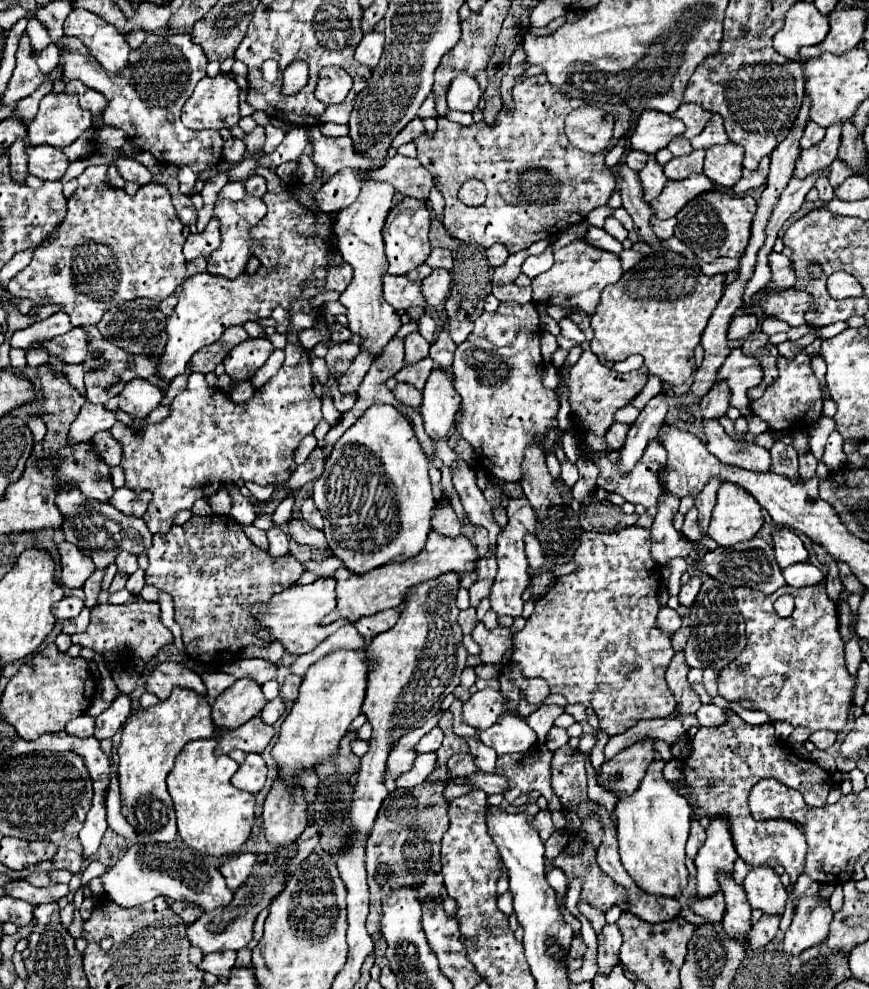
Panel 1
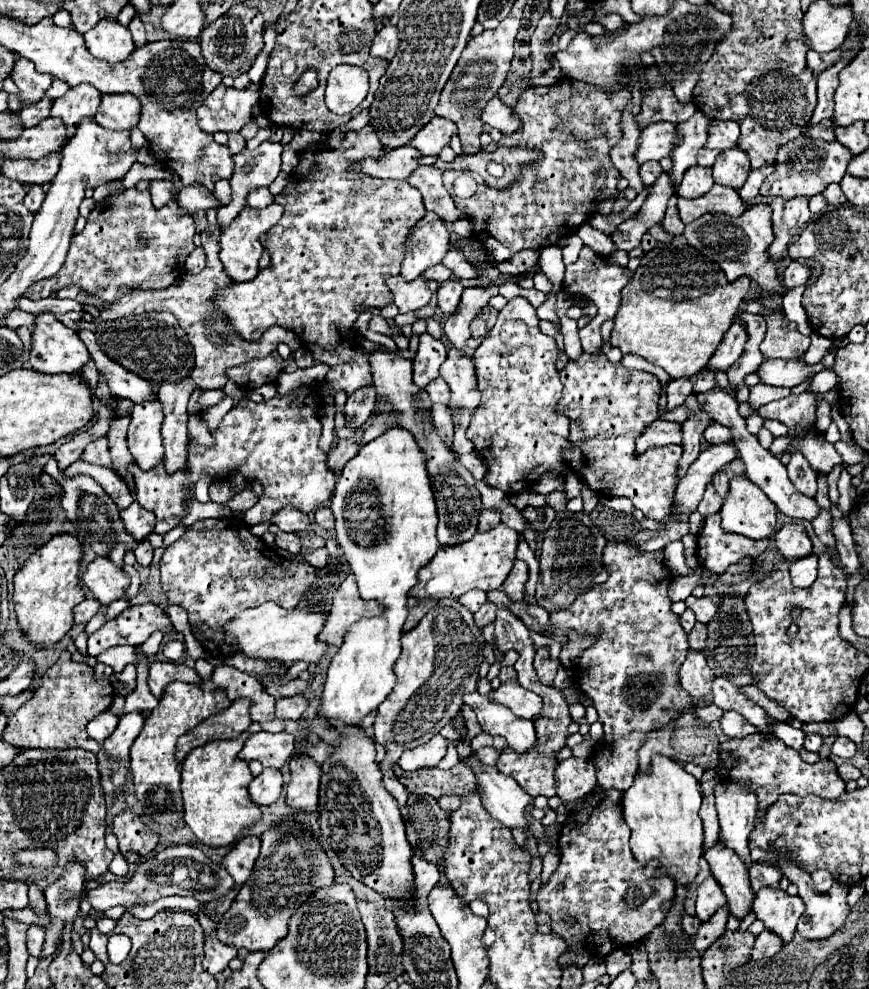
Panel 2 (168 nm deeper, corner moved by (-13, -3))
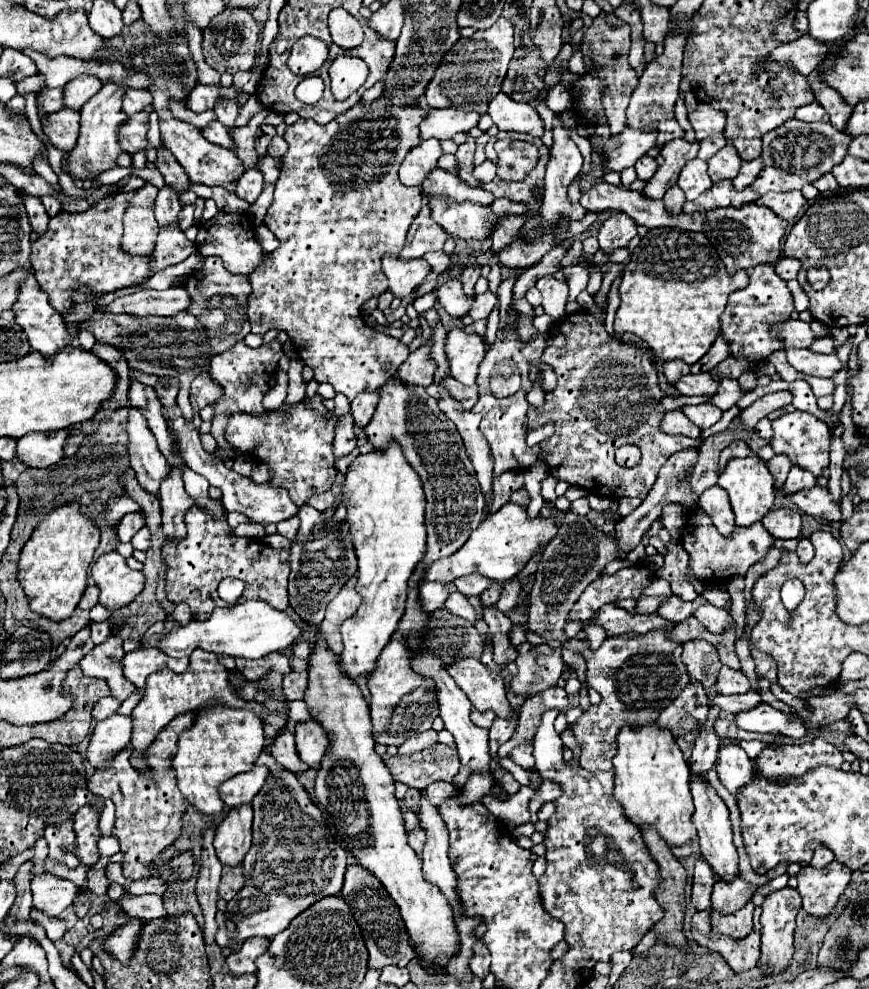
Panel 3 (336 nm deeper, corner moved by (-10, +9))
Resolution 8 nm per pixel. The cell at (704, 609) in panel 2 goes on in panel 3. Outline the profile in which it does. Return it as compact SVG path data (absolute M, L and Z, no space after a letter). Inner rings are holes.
M704 602L702 606L698 606L698 610L696 610L694 616L696 616L696 618L702 622L702 626L708 628L708 632L712 632L712 634L722 634L728 626L734 624L730 612L724 612L722 608L716 608L716 606L708 604L708 602Z

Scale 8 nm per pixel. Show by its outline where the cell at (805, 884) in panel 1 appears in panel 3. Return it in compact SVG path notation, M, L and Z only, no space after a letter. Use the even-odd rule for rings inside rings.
M816 848L816 852L814 852L814 856L812 856L812 860L810 860L810 866L814 866L814 868L824 868L826 864L830 864L834 860L834 852L830 850L830 848Z

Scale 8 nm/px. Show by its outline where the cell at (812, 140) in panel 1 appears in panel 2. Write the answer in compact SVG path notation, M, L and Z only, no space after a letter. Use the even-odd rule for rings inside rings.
M823 120L817 126L809 128L809 136L813 140L827 140L827 142L831 142L831 140L835 140L835 132L833 130L835 130L833 122L831 120Z

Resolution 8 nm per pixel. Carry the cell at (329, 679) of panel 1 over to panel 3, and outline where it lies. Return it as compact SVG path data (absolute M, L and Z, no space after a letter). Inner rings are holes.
M392 442L386 450L358 456L352 462L342 482L342 494L348 498L346 522L350 524L358 554L356 592L362 596L362 604L358 612L342 624L344 652L340 666L350 678L356 678L374 670L382 648L390 642L404 614L408 580L426 552L424 490L400 446Z

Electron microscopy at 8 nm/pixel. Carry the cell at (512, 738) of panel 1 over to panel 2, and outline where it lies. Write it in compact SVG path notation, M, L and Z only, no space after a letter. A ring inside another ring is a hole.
M479 692L465 694L463 702L473 708L483 732L491 736L503 736L513 752L529 752L535 746L535 724L533 720L515 718L505 706L491 702L491 698Z

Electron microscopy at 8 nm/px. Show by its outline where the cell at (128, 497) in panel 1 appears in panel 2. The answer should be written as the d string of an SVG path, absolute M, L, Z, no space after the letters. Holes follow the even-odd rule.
M133 502L129 508L121 512L121 518L125 522L125 530L135 536L135 540L147 538L155 528L155 514L147 512L143 506Z

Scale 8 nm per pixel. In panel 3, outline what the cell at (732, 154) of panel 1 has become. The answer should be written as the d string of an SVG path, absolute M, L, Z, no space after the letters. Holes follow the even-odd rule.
M730 144L724 146L722 150L718 150L710 160L708 160L708 174L712 178L712 182L720 182L720 180L732 180L736 178L738 170L740 170L740 156L736 152L736 148L732 148Z

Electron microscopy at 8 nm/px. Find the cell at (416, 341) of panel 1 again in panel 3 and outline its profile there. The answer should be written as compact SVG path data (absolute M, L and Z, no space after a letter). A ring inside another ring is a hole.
M430 340L428 344L420 346L416 352L412 352L406 362L398 368L396 376L406 386L430 386L434 380L436 364L430 360Z

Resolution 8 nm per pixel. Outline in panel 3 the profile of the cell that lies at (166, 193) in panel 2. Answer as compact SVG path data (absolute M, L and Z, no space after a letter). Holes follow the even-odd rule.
M164 186L160 188L158 196L156 196L156 220L160 228L178 224L178 212L180 212L180 202L178 202L178 194L174 192L174 188Z

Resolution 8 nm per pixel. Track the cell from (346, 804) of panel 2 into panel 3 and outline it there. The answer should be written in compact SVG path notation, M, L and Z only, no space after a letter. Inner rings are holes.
M320 632L316 634L316 644L308 658L308 690L306 690L304 702L308 704L312 718L318 720L330 736L328 752L324 754L324 760L320 762L320 770L316 776L314 792L316 792L318 808L324 810L326 816L330 816L334 828L338 830L338 836L344 840L344 844L348 844L348 850L352 852L352 856L384 884L388 894L398 904L400 916L402 916L408 936L410 936L410 944L416 950L420 964L424 968L434 966L434 968L446 972L450 958L456 956L458 946L460 946L452 906L448 904L448 900L444 900L444 894L440 892L440 888L436 888L432 882L424 880L424 874L420 868L420 856L416 856L416 852L406 842L404 818L400 812L400 804L394 798L392 776L388 774L388 768L382 762L382 758L374 752L368 702L364 700L356 682L348 680L348 676L344 676L344 672L340 672L340 656L336 656L334 652L328 652L328 644L324 644L324 640L320 640Z

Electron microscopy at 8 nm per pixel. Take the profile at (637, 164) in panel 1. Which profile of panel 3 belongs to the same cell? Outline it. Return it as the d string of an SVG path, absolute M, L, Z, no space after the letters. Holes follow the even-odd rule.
M642 156L642 158L636 162L634 168L636 168L636 172L638 172L638 180L648 182L648 180L654 176L658 164L656 164L656 160L650 158L650 156Z

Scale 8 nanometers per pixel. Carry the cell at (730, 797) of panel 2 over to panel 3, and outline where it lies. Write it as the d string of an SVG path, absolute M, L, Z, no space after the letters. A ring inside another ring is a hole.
M726 742L720 746L718 758L716 758L716 772L724 788L736 794L742 786L746 786L752 780L754 768L750 758L738 744Z

